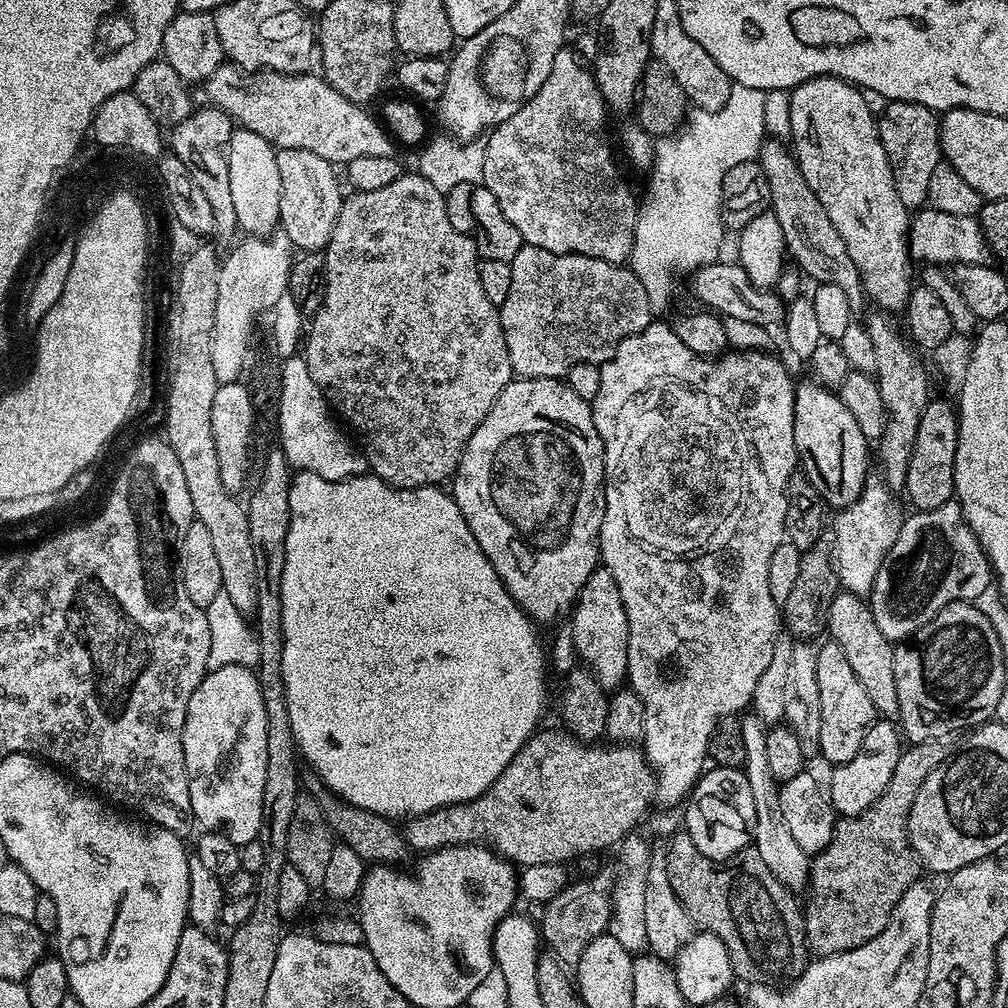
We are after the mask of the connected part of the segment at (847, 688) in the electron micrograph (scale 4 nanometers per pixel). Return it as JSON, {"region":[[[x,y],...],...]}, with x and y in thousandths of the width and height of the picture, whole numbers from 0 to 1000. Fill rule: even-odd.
{"region":[[[824,637],[811,642],[812,649],[812,689],[815,692],[815,728],[813,729],[813,749],[828,760],[843,756],[853,747],[855,732],[859,732],[859,724],[870,713],[871,707],[855,685],[855,677],[847,673],[847,665],[843,665],[843,657],[839,657],[839,649],[835,649],[835,641]]]}

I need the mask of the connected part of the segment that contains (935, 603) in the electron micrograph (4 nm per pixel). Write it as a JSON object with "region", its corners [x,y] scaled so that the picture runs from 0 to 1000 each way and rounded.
{"region":[[[941,498],[931,506],[906,507],[904,511],[902,516],[900,513],[894,519],[891,534],[883,542],[881,551],[871,565],[871,573],[867,573],[863,588],[867,617],[871,617],[871,625],[875,625],[875,629],[879,629],[879,633],[886,637],[897,637],[908,632],[913,623],[920,621],[942,598],[966,597],[970,589],[986,575],[984,561],[980,558],[976,543],[964,529],[964,524],[952,508],[951,500]]]}

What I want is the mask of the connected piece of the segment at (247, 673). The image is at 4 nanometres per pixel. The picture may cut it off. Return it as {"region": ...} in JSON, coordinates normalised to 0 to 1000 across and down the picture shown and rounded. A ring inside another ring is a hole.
{"region":[[[220,661],[219,663],[209,664],[209,666],[202,670],[200,677],[196,681],[196,685],[192,685],[192,688],[188,688],[188,700],[185,704],[185,716],[183,717],[183,723],[181,724],[181,744],[183,745],[183,751],[185,752],[185,764],[187,765],[187,775],[188,776],[188,800],[190,801],[191,814],[193,814],[199,822],[217,823],[221,825],[223,829],[228,831],[228,835],[232,835],[235,839],[255,832],[258,828],[258,816],[260,815],[260,783],[264,781],[264,700],[260,696],[260,685],[258,684],[258,678],[256,677],[256,673],[251,664],[241,663],[240,661]]]}

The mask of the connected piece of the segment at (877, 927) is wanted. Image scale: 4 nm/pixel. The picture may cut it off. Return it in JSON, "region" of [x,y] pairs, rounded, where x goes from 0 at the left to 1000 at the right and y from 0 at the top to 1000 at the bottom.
{"region":[[[939,733],[916,735],[894,745],[883,780],[875,784],[871,796],[850,810],[830,813],[819,843],[809,846],[804,857],[801,884],[806,885],[797,902],[802,938],[813,948],[842,944],[875,927],[883,915],[891,891],[914,872],[915,858],[901,838],[901,813],[915,776],[928,762],[945,749]]]}

